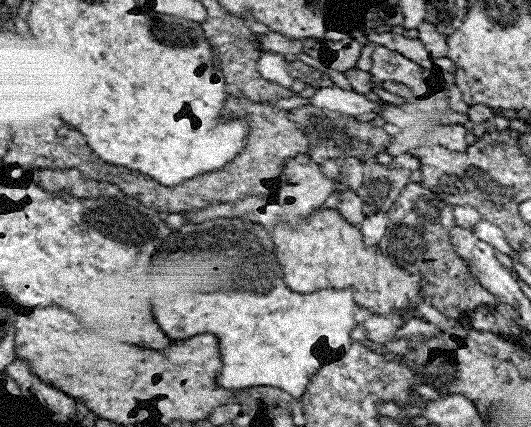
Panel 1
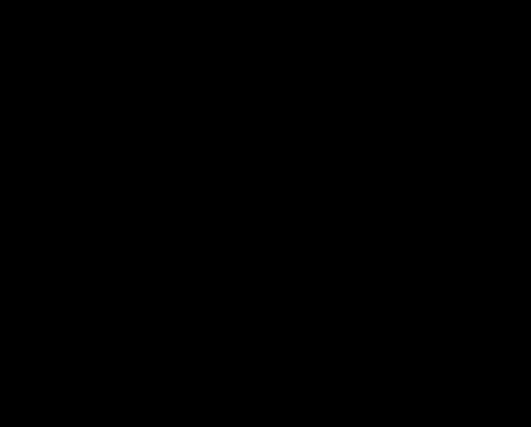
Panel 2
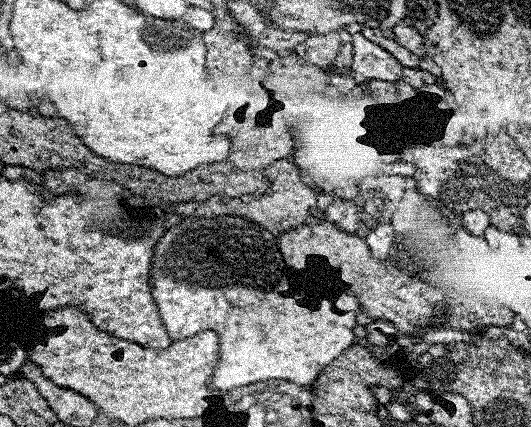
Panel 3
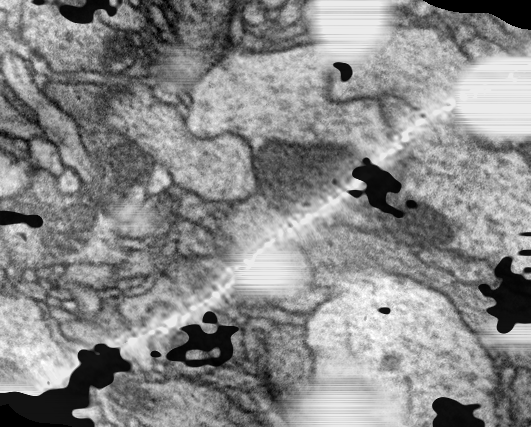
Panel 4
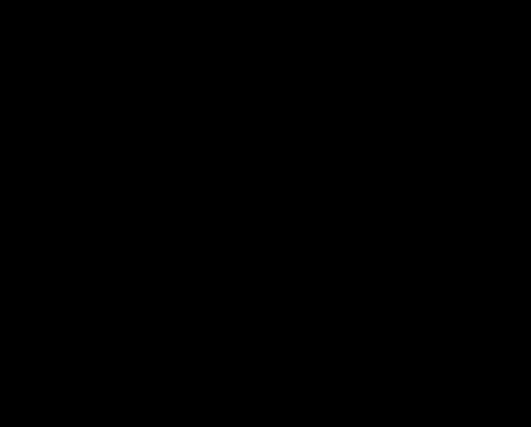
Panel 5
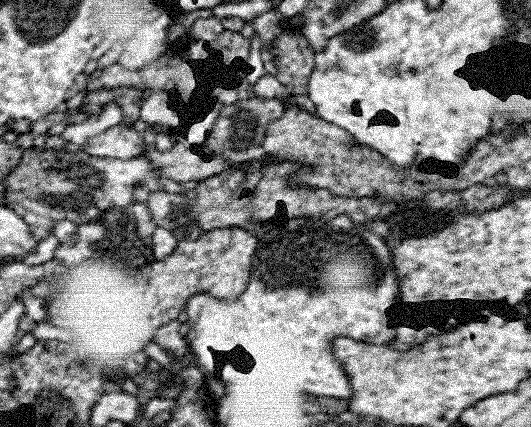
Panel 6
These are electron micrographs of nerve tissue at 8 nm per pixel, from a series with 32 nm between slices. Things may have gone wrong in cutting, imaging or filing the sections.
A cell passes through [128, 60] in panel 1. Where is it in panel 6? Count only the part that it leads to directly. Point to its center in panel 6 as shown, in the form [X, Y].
[399, 87]

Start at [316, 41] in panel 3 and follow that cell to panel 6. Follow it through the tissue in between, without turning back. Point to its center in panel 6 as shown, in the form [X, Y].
[207, 29]

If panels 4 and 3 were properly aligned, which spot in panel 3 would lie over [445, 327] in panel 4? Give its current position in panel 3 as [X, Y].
[90, 118]

